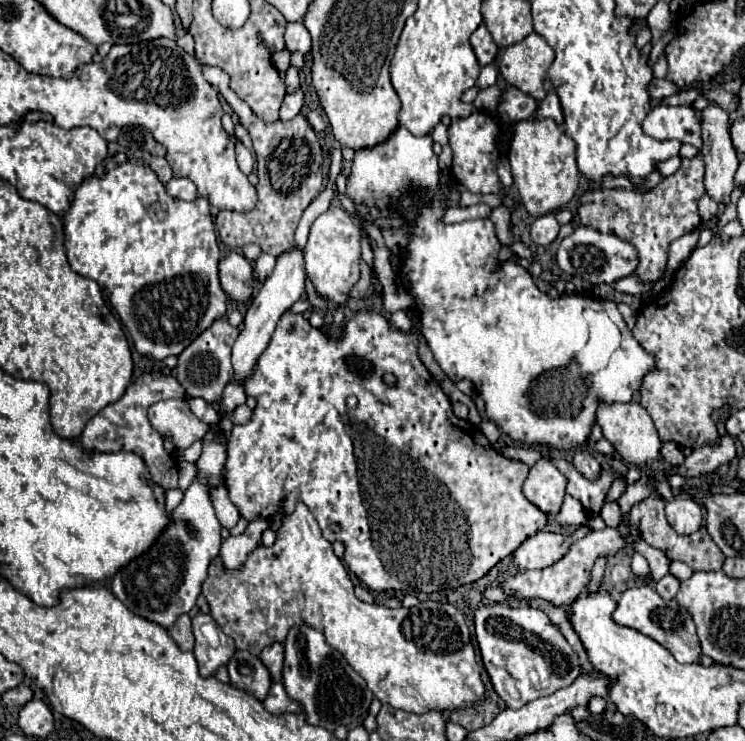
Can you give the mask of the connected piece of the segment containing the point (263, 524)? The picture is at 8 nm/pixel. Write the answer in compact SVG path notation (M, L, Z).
M253 520L249 522L247 530L241 536L229 536L227 540L223 540L221 544L221 560L223 560L223 568L227 570L235 570L235 568L243 568L243 560L247 560L249 552L261 542L261 534L263 530L267 530L267 520Z

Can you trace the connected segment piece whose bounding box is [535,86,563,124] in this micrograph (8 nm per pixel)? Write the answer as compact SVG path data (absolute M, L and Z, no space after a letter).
M547 86L547 96L541 100L539 104L539 110L537 110L537 120L543 120L543 118L553 118L557 124L563 124L563 110L561 110L561 104L559 104L559 96L557 92Z

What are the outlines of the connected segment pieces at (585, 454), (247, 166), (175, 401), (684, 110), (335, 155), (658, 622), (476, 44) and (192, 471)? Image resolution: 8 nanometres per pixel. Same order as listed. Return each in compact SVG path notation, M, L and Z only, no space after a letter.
M577 448L575 450L573 464L583 476L587 476L587 480L597 480L599 478L601 464L599 464L599 460L595 460L595 456L587 448Z
M235 144L235 154L237 154L237 164L239 164L239 168L249 176L249 174L251 174L251 168L253 168L251 152L249 152L243 144Z
M169 398L169 400L159 400L155 404L151 404L149 412L149 422L151 426L163 436L163 438L171 438L177 450L185 450L189 448L193 442L203 440L203 436L207 434L207 424L203 424L193 412L189 412L189 404L185 398Z
M653 106L643 120L643 132L655 140L677 138L699 148L701 128L691 106Z
M336 149L331 154L331 170L329 170L329 176L331 176L331 180L335 182L335 178L339 176L339 172L341 172L341 164L343 162L342 149Z
M649 584L643 586L633 586L621 592L617 600L617 608L611 616L617 624L639 630L641 634L653 638L659 642L663 648L667 648L677 662L699 662L701 656L701 646L695 634L695 622L687 610L683 610L675 600L663 600L655 588Z
M481 24L481 26L471 34L471 46L473 46L473 50L475 50L477 60L479 60L481 66L491 64L493 58L497 56L497 44L495 44L495 40L491 38L491 34L487 32L485 24Z
M181 462L179 464L179 488L185 492L189 488L189 484L197 478L199 470L195 466L195 462Z

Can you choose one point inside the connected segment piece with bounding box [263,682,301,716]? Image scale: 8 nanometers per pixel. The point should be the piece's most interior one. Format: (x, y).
(277, 702)

